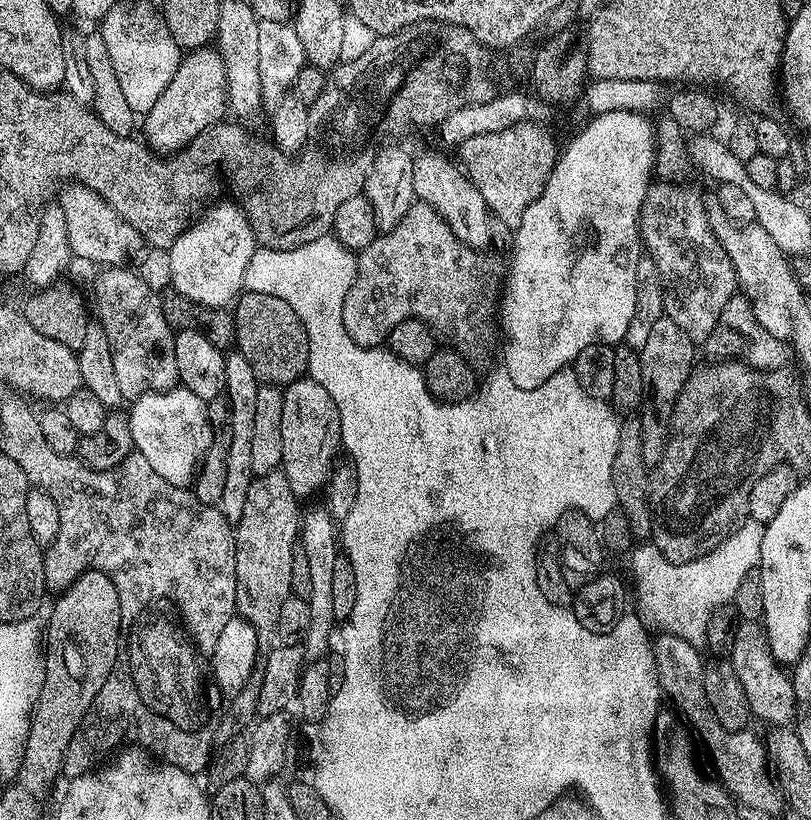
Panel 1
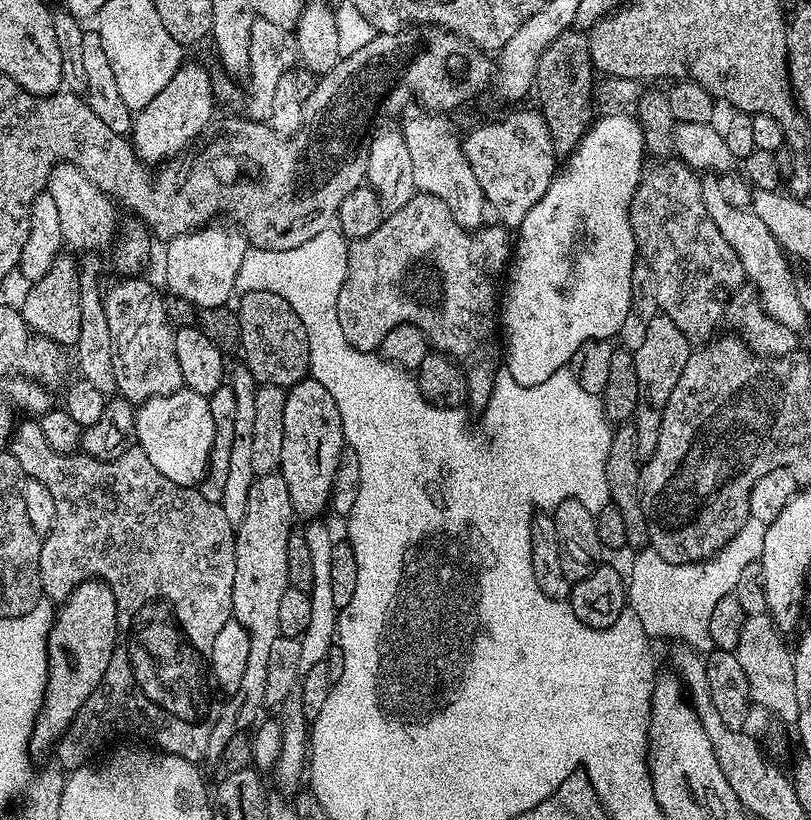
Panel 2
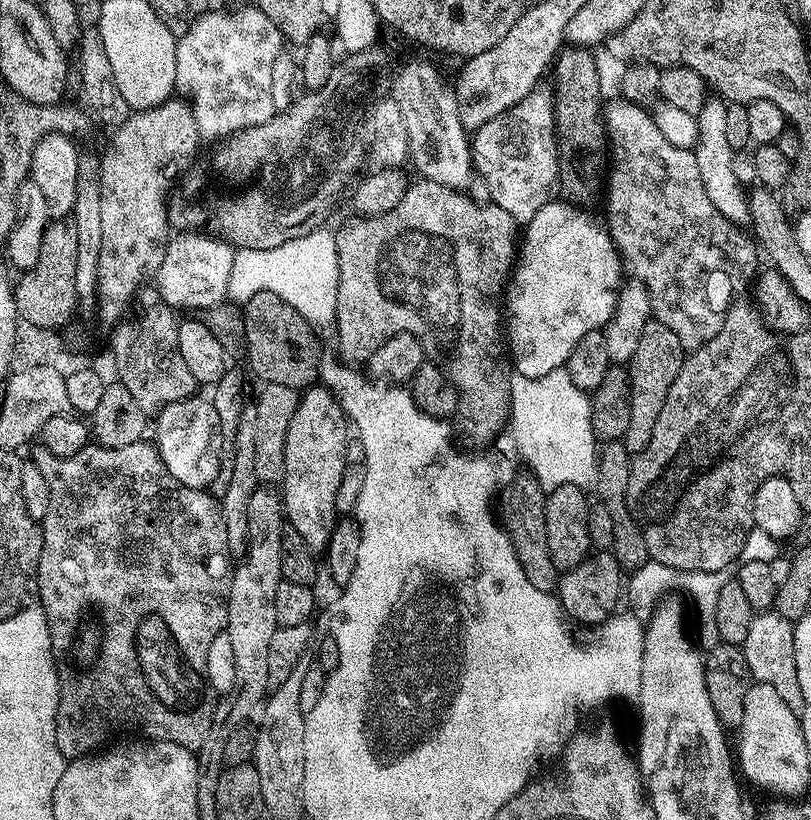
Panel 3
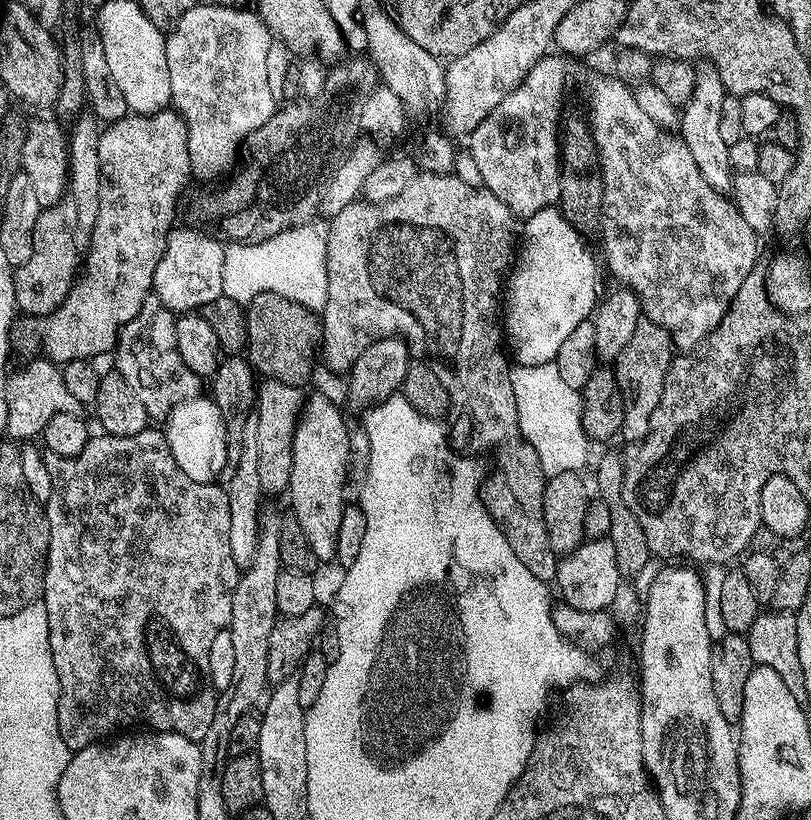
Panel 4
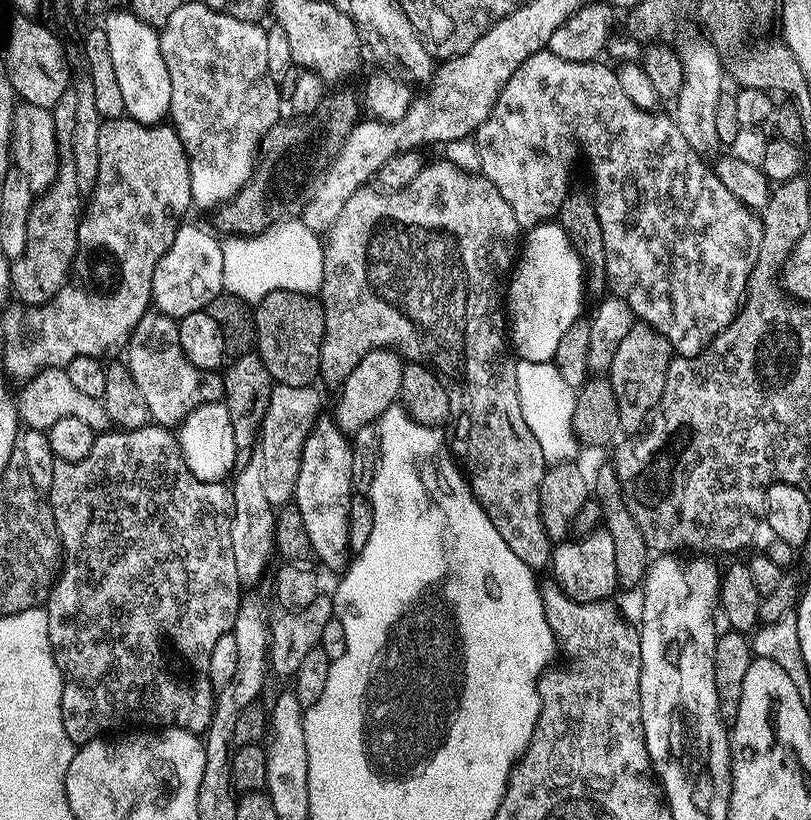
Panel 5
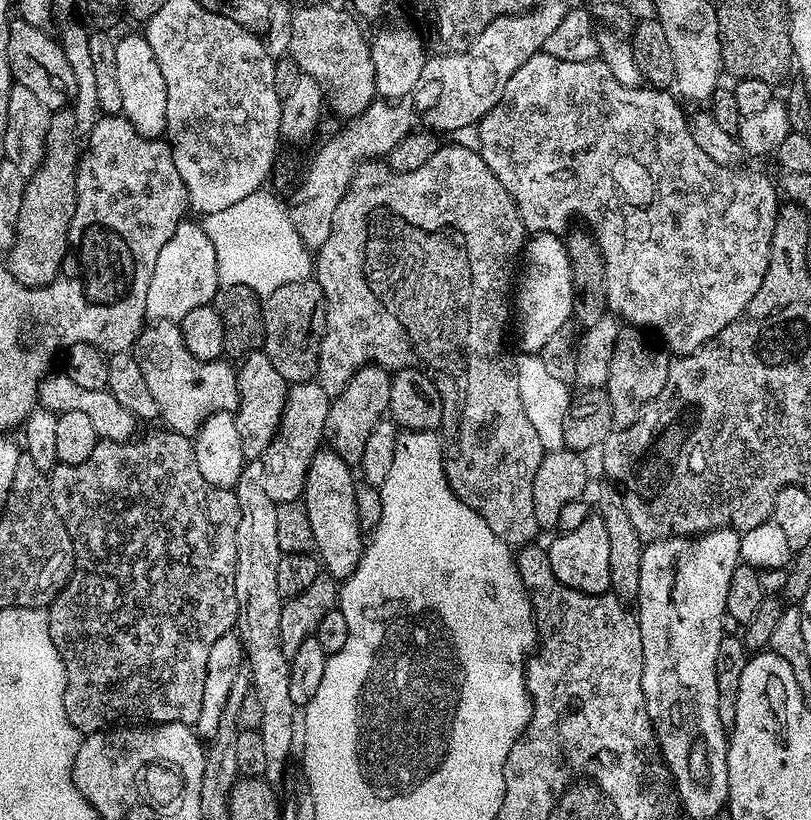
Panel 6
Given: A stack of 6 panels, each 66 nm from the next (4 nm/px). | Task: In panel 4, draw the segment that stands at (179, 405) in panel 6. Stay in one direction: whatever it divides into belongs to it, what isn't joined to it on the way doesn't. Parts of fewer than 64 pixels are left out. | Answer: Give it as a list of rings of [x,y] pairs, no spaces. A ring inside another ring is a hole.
[[[146,306],[125,326],[114,349],[114,368],[122,378],[131,380],[149,417],[167,418],[173,408],[201,395],[202,378],[194,374],[194,370],[182,362],[182,354],[178,354],[176,316],[168,308],[155,307]]]

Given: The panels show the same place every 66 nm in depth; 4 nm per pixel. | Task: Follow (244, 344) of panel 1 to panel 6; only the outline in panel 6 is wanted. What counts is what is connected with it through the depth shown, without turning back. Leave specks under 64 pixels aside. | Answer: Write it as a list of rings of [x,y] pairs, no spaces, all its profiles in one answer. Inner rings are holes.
[[[295,278],[286,286],[267,293],[264,305],[264,346],[263,352],[278,366],[289,385],[307,384],[317,375],[320,366],[320,344],[324,340],[324,327],[328,303],[322,286],[315,278]]]

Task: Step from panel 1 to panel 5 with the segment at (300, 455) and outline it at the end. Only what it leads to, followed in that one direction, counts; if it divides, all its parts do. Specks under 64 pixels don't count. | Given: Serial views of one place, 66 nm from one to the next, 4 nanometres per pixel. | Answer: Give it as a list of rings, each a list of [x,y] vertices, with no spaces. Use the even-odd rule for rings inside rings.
[[[321,418],[312,427],[306,446],[302,448],[302,466],[298,466],[294,506],[298,514],[302,514],[313,557],[317,561],[320,559],[335,574],[343,573],[350,563],[348,527],[353,495],[352,445],[349,437],[340,431],[335,419]]]

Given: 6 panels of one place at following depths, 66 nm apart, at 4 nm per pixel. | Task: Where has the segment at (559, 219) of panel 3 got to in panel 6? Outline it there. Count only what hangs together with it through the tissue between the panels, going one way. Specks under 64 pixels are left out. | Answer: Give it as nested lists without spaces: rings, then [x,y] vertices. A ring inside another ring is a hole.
[[[544,232],[527,241],[522,249],[522,271],[518,276],[520,293],[515,293],[514,308],[520,311],[520,344],[528,354],[538,354],[550,342],[556,331],[562,330],[564,324],[573,319],[572,314],[572,263],[568,260],[568,251],[564,248],[561,237],[551,236]]]

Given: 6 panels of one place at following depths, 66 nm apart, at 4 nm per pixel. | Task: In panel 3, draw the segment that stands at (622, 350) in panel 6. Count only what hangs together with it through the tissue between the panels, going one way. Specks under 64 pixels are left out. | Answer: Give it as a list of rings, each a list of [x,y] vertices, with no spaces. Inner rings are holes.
[[[655,318],[646,322],[646,327],[642,330],[642,338],[638,338],[638,350],[634,350],[631,360],[626,367],[633,374],[633,418],[632,427],[627,430],[623,439],[626,450],[630,448],[644,448],[648,443],[648,435],[655,423],[656,413],[658,413],[660,404],[665,402],[668,384],[672,381],[677,369],[684,365],[686,353],[682,342],[678,342],[678,334],[670,330],[662,322]]]

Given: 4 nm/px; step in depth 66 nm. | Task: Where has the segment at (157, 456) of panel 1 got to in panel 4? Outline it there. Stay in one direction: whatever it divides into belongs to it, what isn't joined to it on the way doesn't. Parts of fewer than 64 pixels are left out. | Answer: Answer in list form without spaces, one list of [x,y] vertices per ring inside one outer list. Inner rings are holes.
[[[197,398],[173,408],[167,416],[162,431],[174,462],[194,482],[211,484],[219,481],[220,471],[228,464],[228,432],[226,414],[217,406],[215,399]]]

